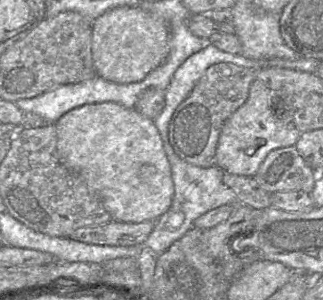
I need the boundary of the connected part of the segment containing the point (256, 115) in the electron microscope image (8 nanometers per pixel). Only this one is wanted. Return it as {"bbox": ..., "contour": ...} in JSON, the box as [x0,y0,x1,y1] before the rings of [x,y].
{"bbox":[216,79,301,177],"contour":[[[255,79],[249,89],[246,101],[225,121],[216,149],[216,164],[224,172],[233,175],[253,177],[267,155],[278,148],[295,146],[301,132],[293,122],[285,123],[274,112],[273,92],[259,79]]]}

